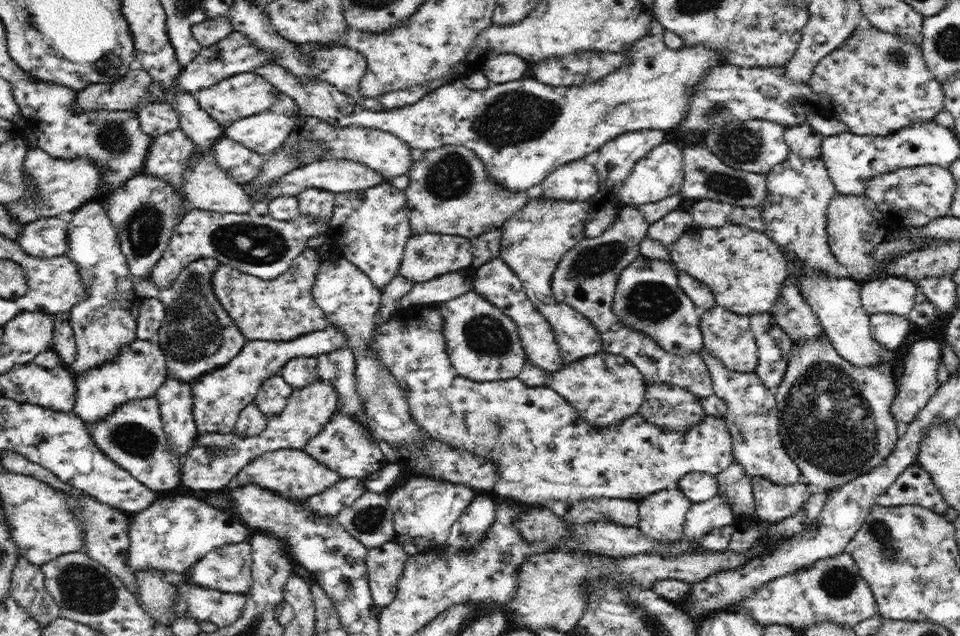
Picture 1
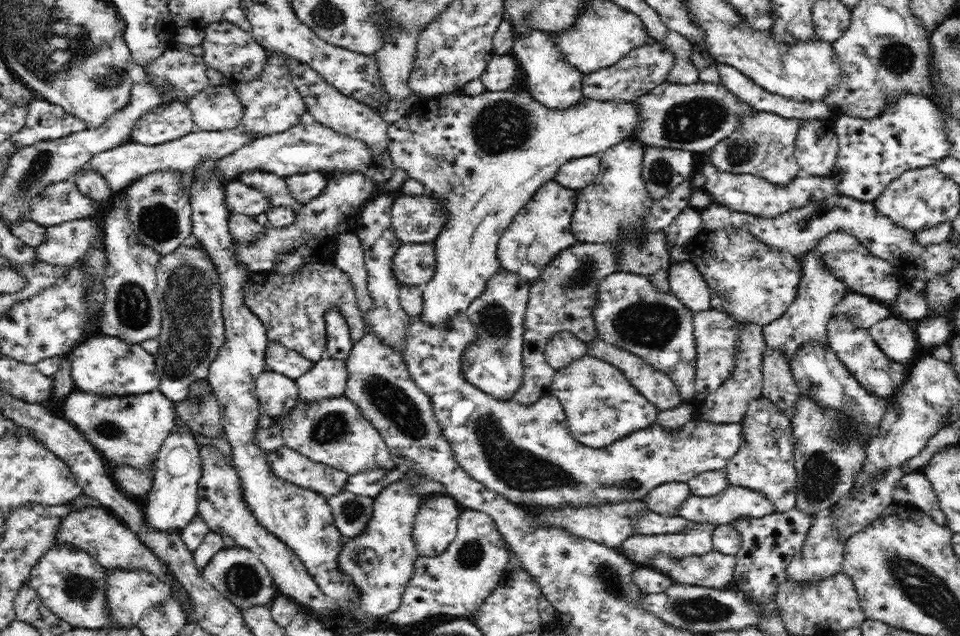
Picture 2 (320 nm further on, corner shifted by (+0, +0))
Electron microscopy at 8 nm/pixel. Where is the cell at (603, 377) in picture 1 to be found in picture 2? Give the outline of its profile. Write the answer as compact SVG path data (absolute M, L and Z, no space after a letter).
M586 354L554 374L550 394L563 404L568 429L578 442L594 448L608 446L634 430L657 422L660 410L644 397L622 370L600 358Z

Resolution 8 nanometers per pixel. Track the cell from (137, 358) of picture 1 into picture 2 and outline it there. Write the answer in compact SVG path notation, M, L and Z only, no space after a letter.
M104 333L94 335L84 344L76 346L70 354L72 377L76 391L90 397L124 397L159 389L155 356L146 351L141 343L129 343Z

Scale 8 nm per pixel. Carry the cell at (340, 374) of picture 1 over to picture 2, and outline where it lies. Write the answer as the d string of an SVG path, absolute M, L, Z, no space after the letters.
M330 311L326 315L327 322L327 343L325 352L330 358L338 362L345 362L348 359L353 338L351 337L348 325L342 320L338 311Z

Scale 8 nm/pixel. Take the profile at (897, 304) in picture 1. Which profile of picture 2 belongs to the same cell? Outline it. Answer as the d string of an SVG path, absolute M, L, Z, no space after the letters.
M851 291L837 303L836 309L847 314L854 324L866 328L894 314L893 303L884 303L874 297Z

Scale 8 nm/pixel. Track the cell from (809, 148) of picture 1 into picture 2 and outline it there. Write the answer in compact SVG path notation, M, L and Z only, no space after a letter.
M822 119L806 120L795 138L794 157L803 175L830 176L839 150L836 133Z

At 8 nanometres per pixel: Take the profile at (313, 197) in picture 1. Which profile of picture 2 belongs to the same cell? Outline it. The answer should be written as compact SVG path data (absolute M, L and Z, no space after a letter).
M320 171L297 174L293 177L285 177L285 179L291 196L300 205L305 205L324 193L329 181L328 175Z

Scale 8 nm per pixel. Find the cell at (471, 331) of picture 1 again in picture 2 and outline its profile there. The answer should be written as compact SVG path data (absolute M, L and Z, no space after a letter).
M506 269L496 273L486 290L466 306L465 315L474 327L474 340L460 358L462 377L475 388L496 398L512 398L523 380L523 340L531 284Z

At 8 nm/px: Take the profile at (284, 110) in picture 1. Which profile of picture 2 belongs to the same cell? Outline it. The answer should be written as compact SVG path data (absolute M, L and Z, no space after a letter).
M276 57L267 60L264 72L259 79L237 83L237 91L241 94L245 113L239 122L242 133L250 140L256 140L271 134L278 134L296 126L306 113L305 104L296 91L290 77L286 76L286 69L280 65Z

